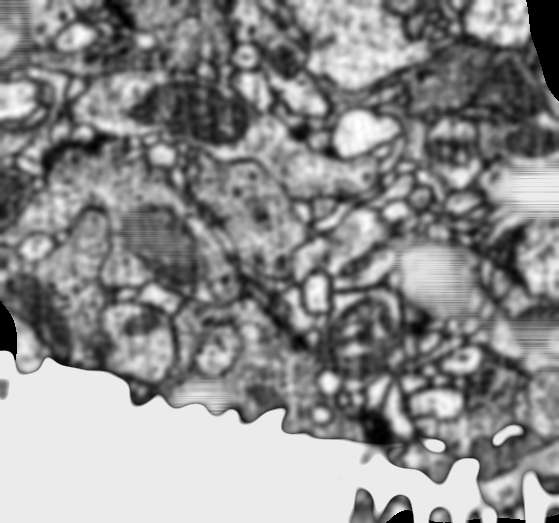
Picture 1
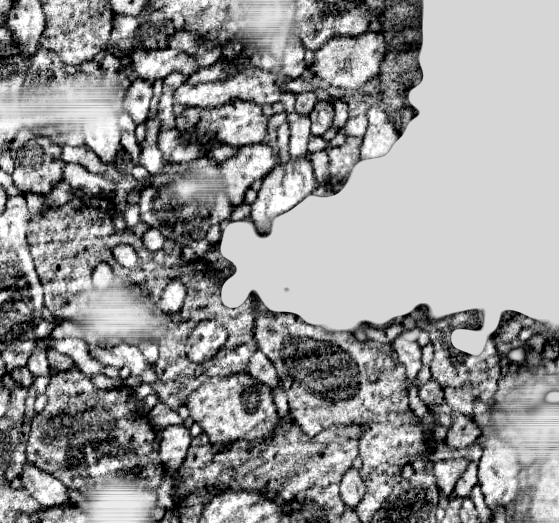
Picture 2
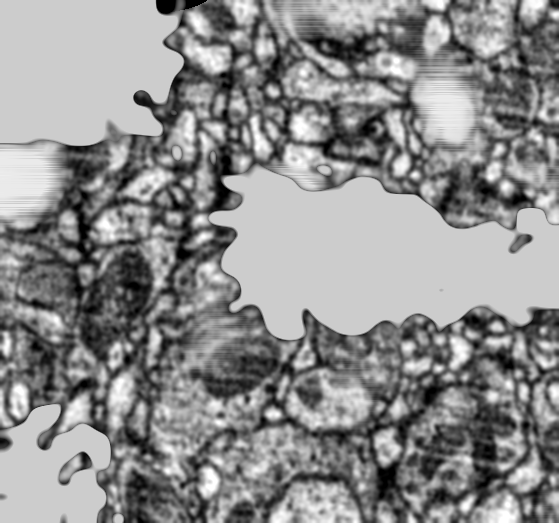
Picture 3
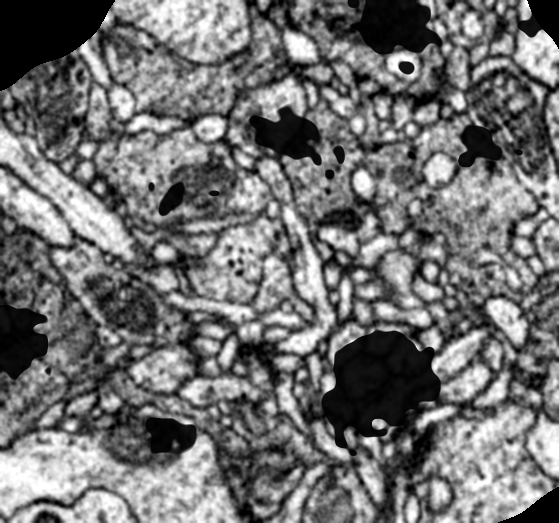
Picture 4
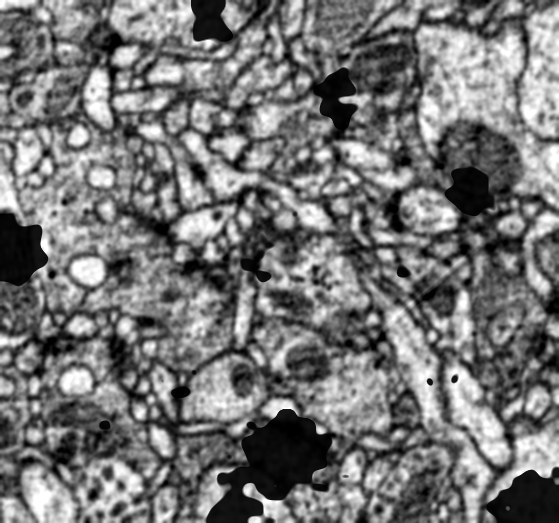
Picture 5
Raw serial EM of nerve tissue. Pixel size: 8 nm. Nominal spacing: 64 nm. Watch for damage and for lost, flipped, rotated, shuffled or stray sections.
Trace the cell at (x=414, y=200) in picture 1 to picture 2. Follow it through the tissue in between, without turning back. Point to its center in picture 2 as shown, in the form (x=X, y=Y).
(x=305, y=102)

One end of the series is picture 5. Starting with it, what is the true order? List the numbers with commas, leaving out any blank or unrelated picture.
5, 4, 3, 2, 1

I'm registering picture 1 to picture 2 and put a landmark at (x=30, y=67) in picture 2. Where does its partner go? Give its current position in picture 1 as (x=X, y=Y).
(x=527, y=457)

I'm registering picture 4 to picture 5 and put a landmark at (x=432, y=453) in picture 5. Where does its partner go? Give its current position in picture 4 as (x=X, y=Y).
(x=58, y=158)

